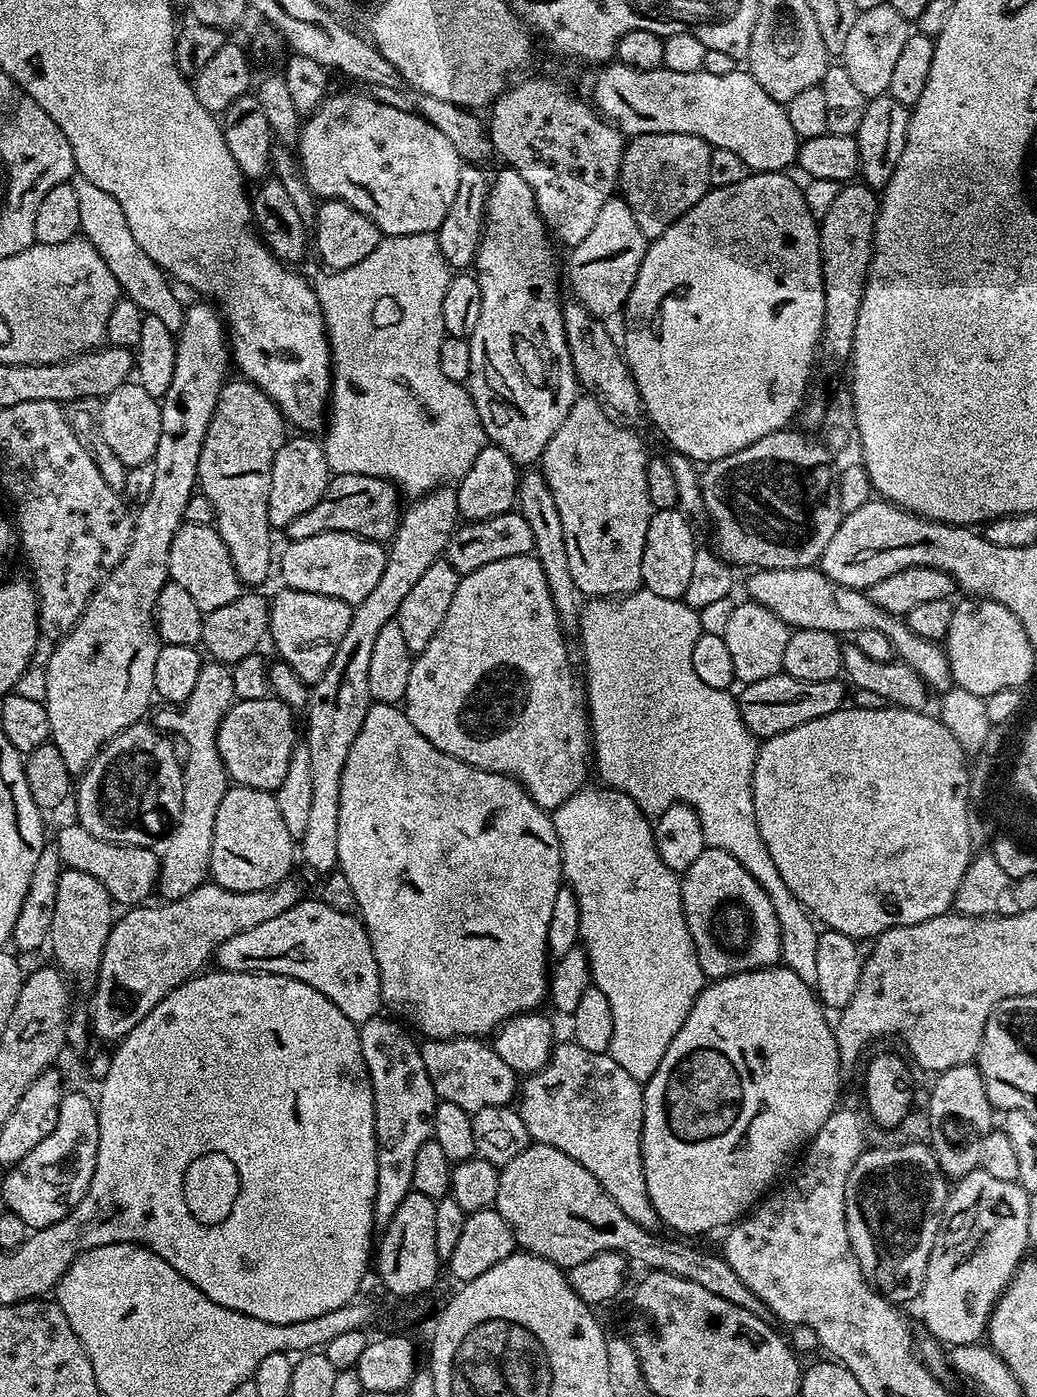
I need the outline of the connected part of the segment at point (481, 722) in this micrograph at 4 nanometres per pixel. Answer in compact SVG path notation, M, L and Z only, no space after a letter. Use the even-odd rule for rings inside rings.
M535 555L515 556L514 558L498 558L498 562L490 562L478 570L461 575L458 590L454 590L454 602L450 602L450 610L446 610L446 622L430 638L430 646L422 650L412 661L410 682L406 682L406 694L402 701L402 711L408 720L438 750L458 758L475 768L487 772L502 772L525 785L532 786L535 780L552 780L559 772L564 772L564 796L569 796L585 787L590 772L590 713L582 706L582 700L576 697L576 676L572 673L572 660L568 657L568 644L558 622L558 614L554 610L554 602L550 598L550 586L546 586L546 574L542 574L542 566Z

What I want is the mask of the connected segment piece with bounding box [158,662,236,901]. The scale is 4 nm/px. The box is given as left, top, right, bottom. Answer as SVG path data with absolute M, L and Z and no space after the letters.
M219 662L201 663L198 683L194 685L194 691L190 698L179 709L180 712L180 736L184 739L184 748L188 753L183 753L184 785L182 786L182 810L180 817L170 829L167 837L168 849L160 856L160 878L158 892L164 895L165 901L177 900L186 894L190 894L197 886L209 879L212 867L210 866L210 854L214 846L214 818L218 818L218 805L227 794L230 781L228 772L224 768L223 758L219 750L220 723L236 700L234 694L234 682L232 681L232 669L227 664Z

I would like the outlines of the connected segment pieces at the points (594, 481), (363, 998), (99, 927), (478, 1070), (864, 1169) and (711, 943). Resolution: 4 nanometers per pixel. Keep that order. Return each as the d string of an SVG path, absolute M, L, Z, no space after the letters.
M584 394L581 395L574 402L574 406L570 410L570 414L566 414L566 422L562 422L562 426L558 426L558 434L554 434L554 438L550 438L550 442L546 446L546 450L542 455L540 455L538 464L542 469L544 477L546 478L546 482L550 486L550 490L554 494L554 503L558 506L558 518L562 518L562 534L566 538L566 559L570 561L570 575L574 578L574 586L578 586L578 590L580 591L581 597L584 598L619 598L621 596L627 596L629 592L637 591L642 585L642 550L646 546L646 526L650 522L650 518L653 514L653 506L650 502L650 498L648 497L648 491L646 490L646 466L648 465L648 461L650 459L650 453L648 453L648 448L644 445L644 440L639 436L638 433L635 432L632 428L627 428L627 423L617 422L609 413L606 411L603 403L595 395L592 394Z
M319 898L299 900L290 910L278 914L278 918L270 918L270 922L254 926L254 930L242 930L234 934L234 938L226 938L226 942L218 946L214 960L220 963L217 965L221 972L262 972L266 976L289 976L306 982L314 986L318 994L330 998L330 1002L357 1026L373 1020L382 1008L380 971L363 920L332 910Z
M65 868L60 873L58 894L54 894L54 922L50 922L47 943L50 948L52 944L55 967L73 985L76 983L80 988L95 989L104 947L114 923L112 908L112 895L102 882L98 882L98 878L90 878L90 874L82 874L82 870L73 868Z
M459 1036L456 1040L425 1039L420 1044L420 1053L426 1066L426 1074L430 1074L430 1082L440 1100L454 1102L454 1106L462 1106L462 1110L471 1114L478 1110L486 1110L490 1106L508 1106L517 1099L518 1073L510 1070L510 1066L506 1066L506 1062L498 1058L491 1043L483 1039L475 1036Z
M900 1144L897 1148L872 1148L861 1152L860 1157L854 1162L850 1170L850 1178L846 1178L846 1198L844 1199L844 1209L846 1210L846 1230L850 1238L850 1246L858 1258L860 1273L864 1280L871 1288L875 1288L880 1295L892 1301L897 1306L904 1306L907 1300L915 1301L919 1297L922 1286L926 1282L926 1266L930 1262L930 1250L934 1250L934 1238L940 1229L940 1219L944 1213L944 1204L948 1200L950 1191L949 1181L941 1172L935 1154L932 1153L931 1147L924 1144Z
M705 847L704 852L698 854L694 866L690 866L682 874L680 893L686 926L690 930L690 938L696 947L698 962L705 977L733 976L739 972L771 968L781 963L780 927L774 918L770 898L766 898L766 890L762 890L762 886L758 886L758 882L750 878L750 873L742 867L742 862L738 862L738 858L726 854L726 850Z

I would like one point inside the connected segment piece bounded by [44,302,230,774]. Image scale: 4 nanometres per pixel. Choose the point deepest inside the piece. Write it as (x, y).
(100, 679)

